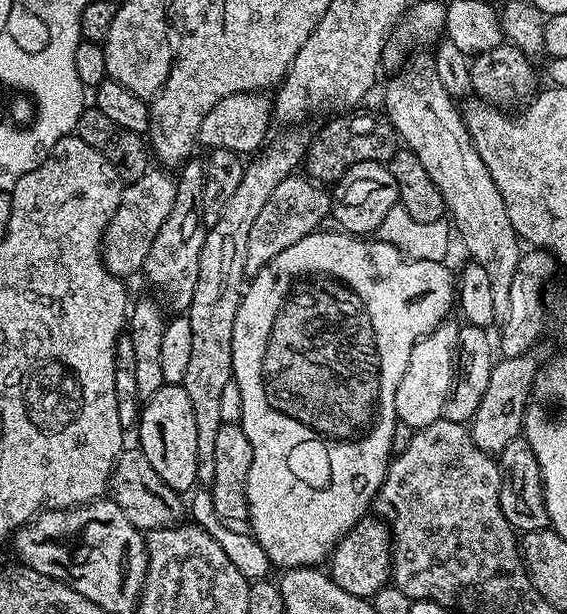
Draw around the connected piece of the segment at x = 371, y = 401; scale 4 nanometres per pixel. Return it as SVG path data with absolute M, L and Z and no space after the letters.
M320 228L315 233L305 236L301 240L297 240L297 244L289 244L289 248L285 248L285 252L277 252L277 256L273 256L273 260L269 260L269 264L265 264L265 268L258 270L250 281L246 283L243 299L237 308L237 320L233 320L233 368L231 369L231 373L234 382L237 384L237 388L241 392L241 412L243 413L241 425L245 434L249 436L249 444L253 444L253 465L249 467L249 476L247 477L247 517L249 519L249 530L254 535L256 541L259 542L261 548L268 554L271 565L275 568L319 566L320 564L326 563L334 552L337 543L349 532L349 528L357 525L362 518L368 517L377 492L387 475L387 466L393 457L391 445L393 444L393 428L397 421L395 416L397 412L397 384L401 384L401 376L405 376L405 368L409 364L409 352L413 352L413 348L419 343L420 338L424 338L426 334L438 328L441 323L448 321L450 314L447 313L453 310L457 302L457 278L453 270L451 274L450 265L447 262L409 258L404 251L399 250L393 244L379 241L378 237L348 234L338 228L327 229Z

